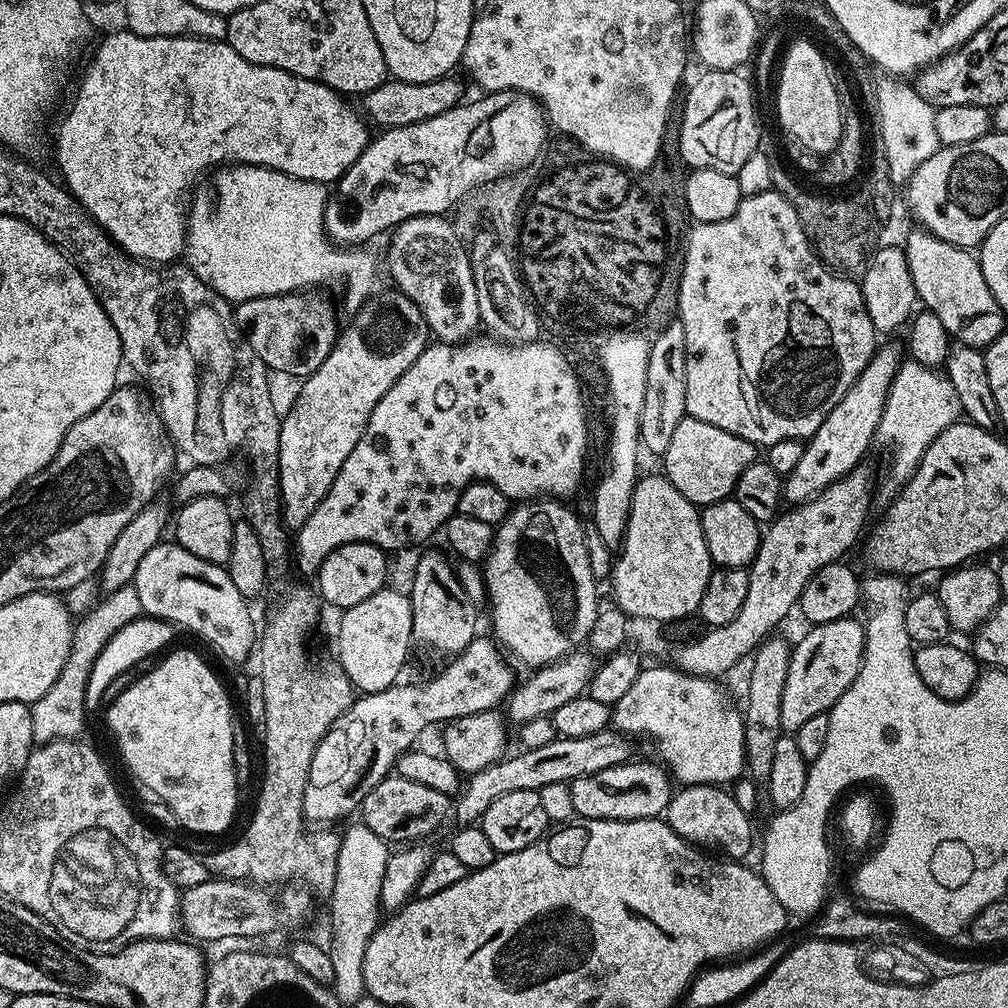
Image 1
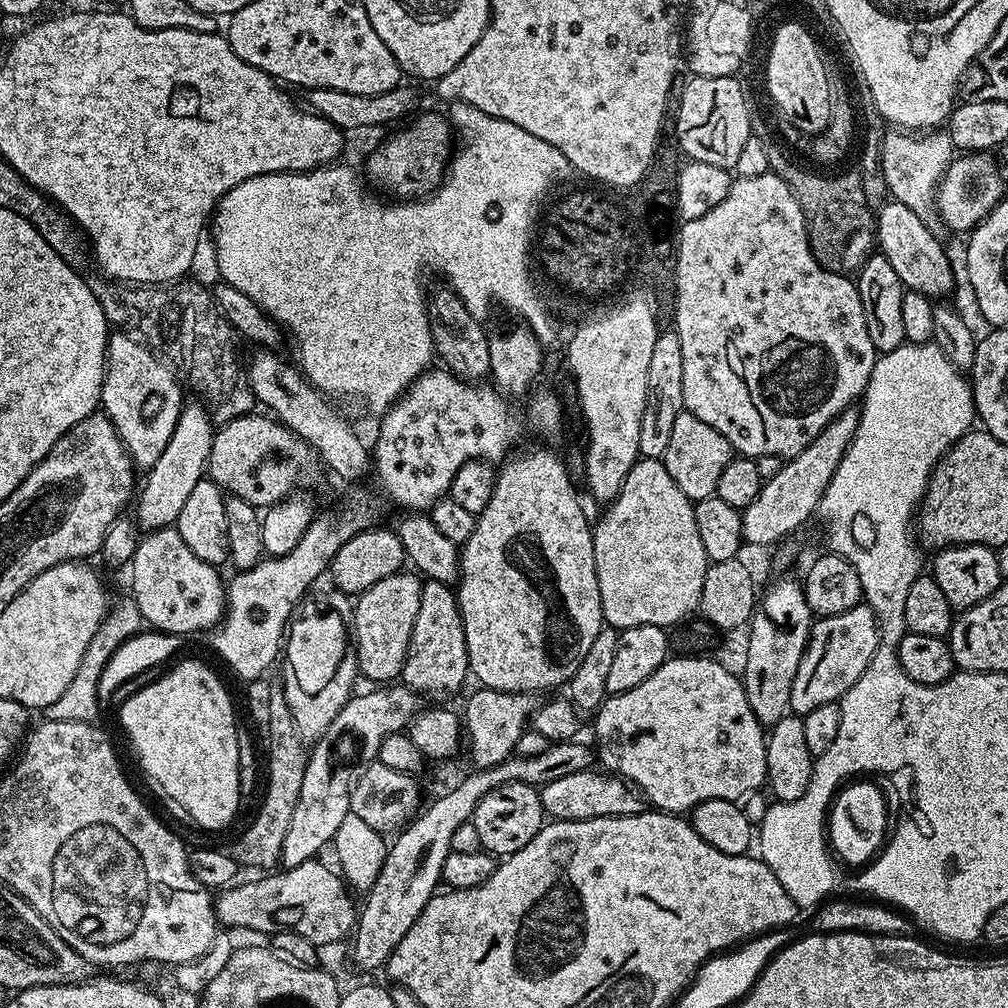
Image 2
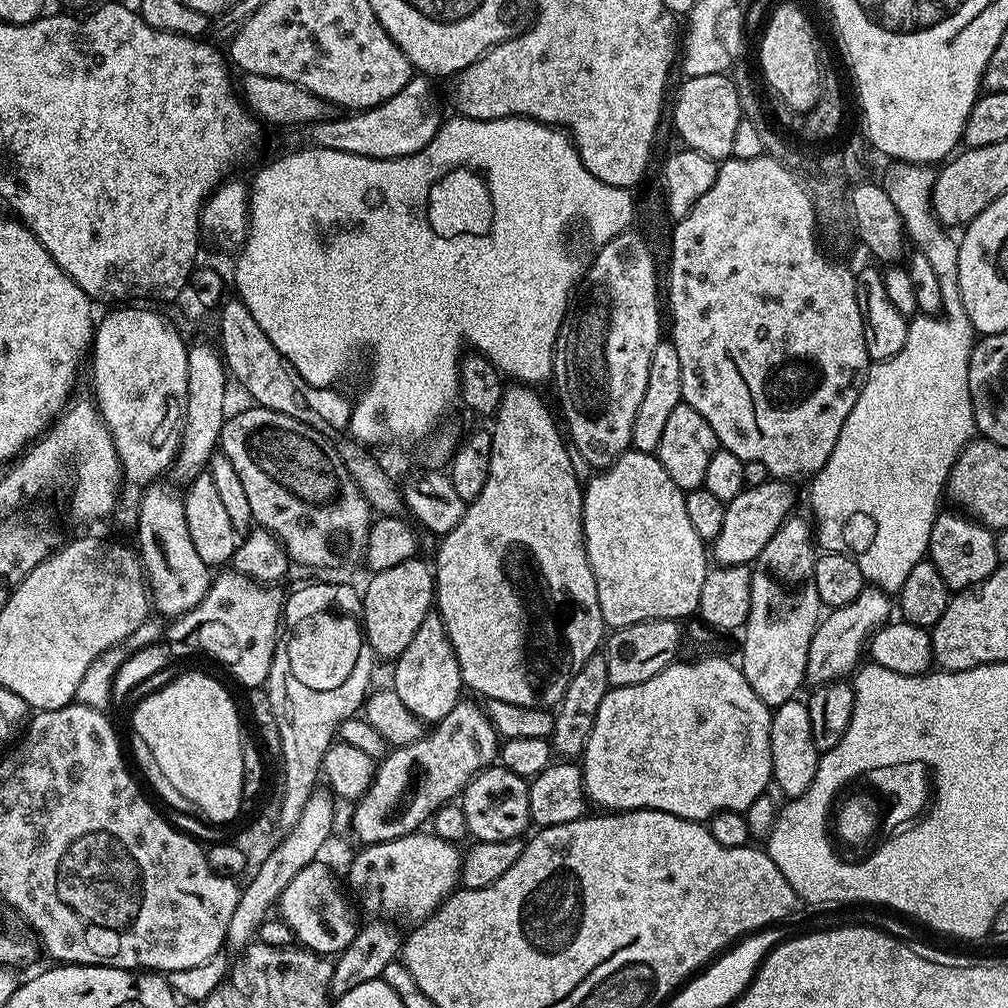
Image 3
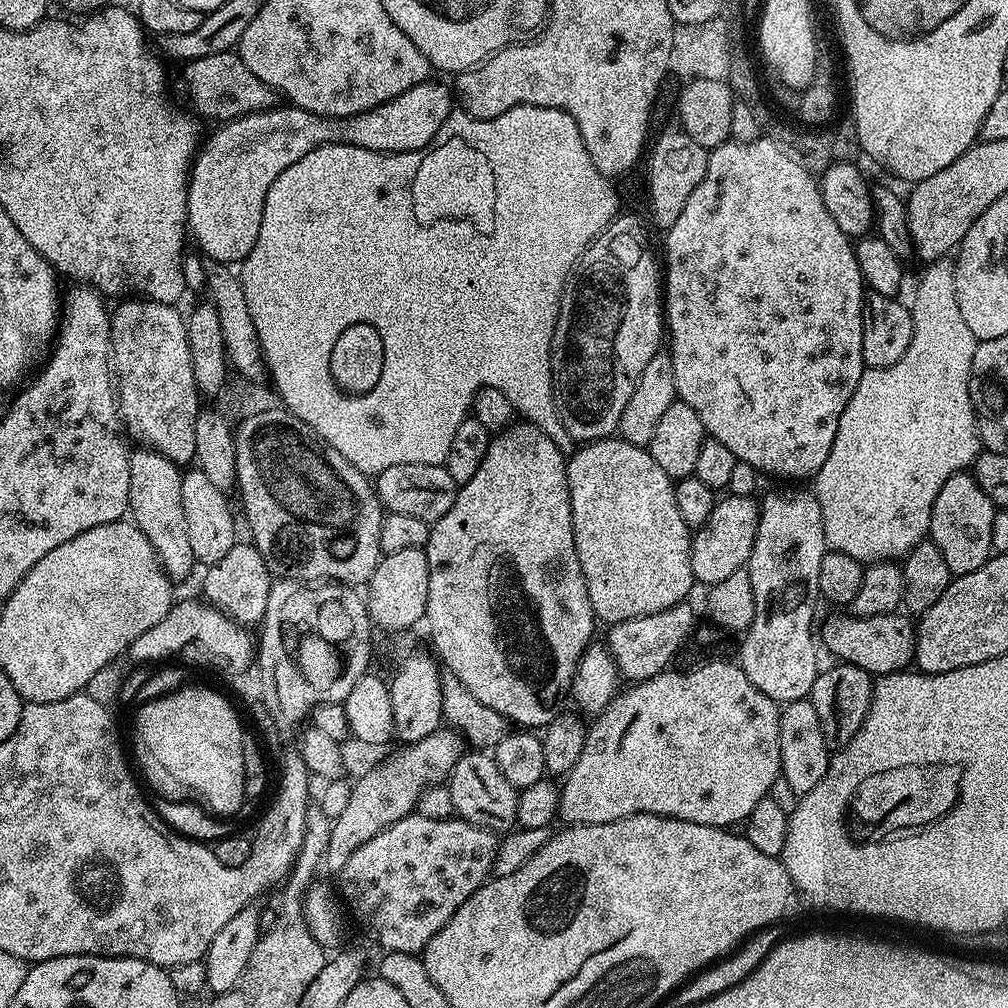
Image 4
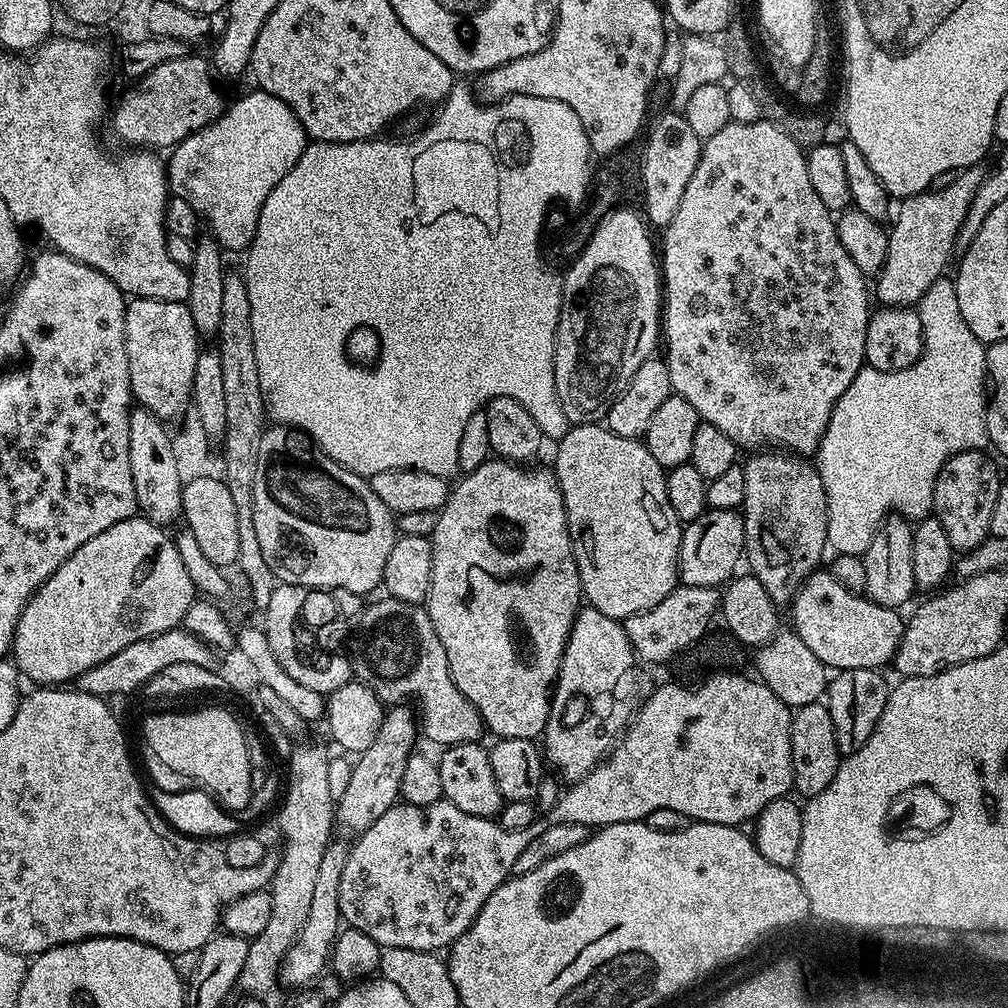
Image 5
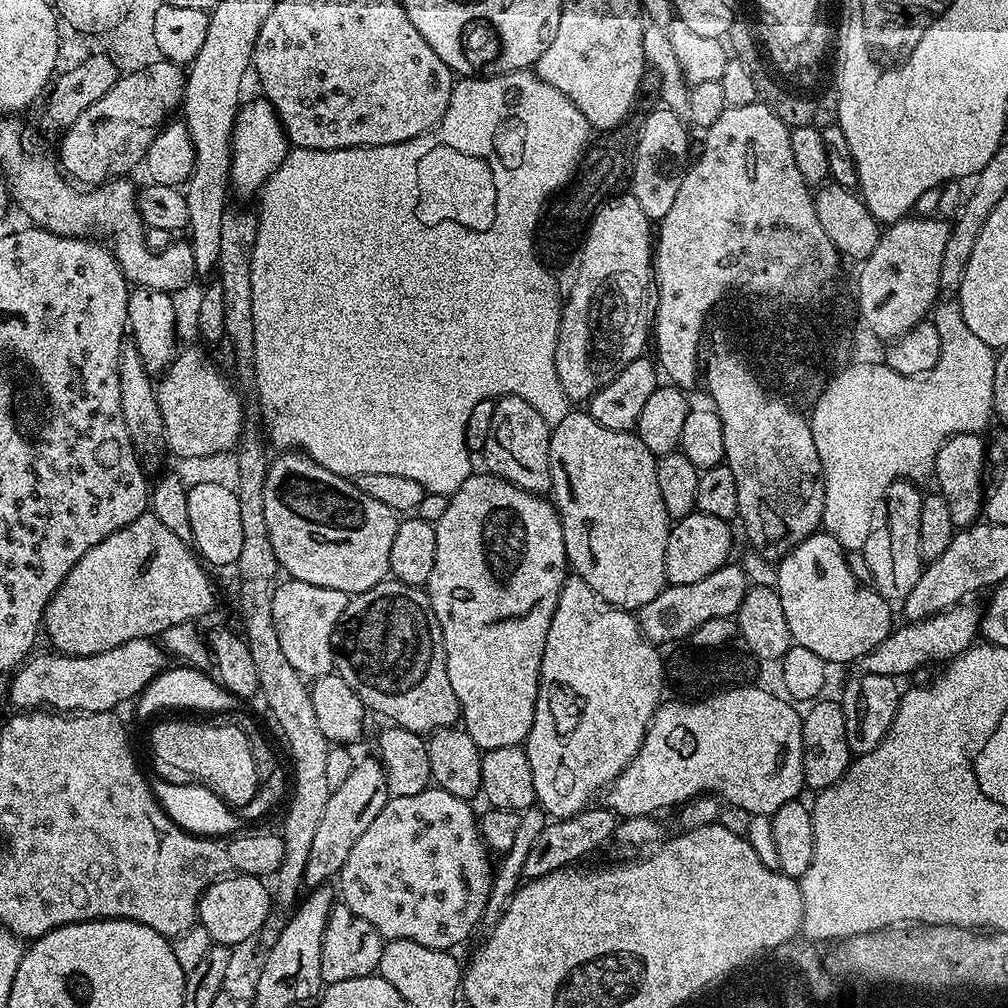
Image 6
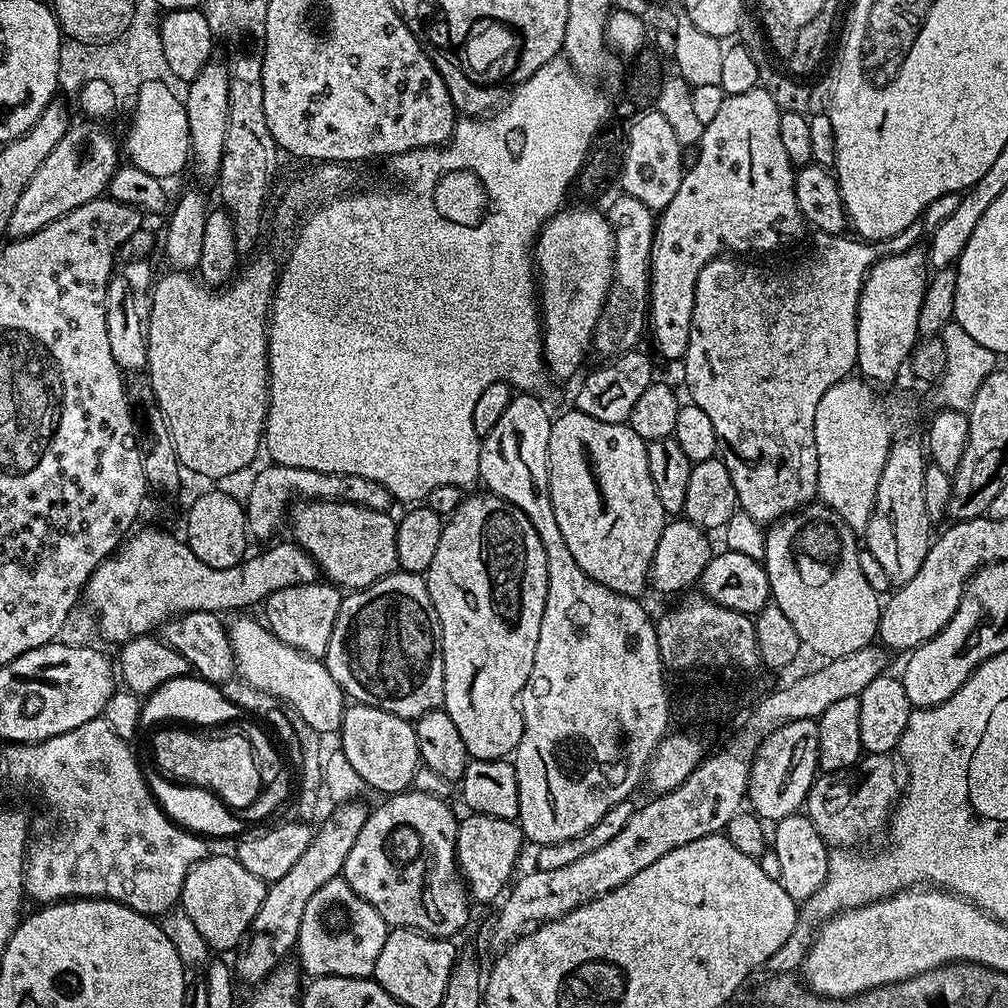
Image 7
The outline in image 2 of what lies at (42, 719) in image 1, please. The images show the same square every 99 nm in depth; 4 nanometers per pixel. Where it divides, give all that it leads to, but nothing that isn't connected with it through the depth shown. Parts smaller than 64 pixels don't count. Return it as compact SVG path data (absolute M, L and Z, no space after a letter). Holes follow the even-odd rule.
M126 596L126 599L122 602L117 605L115 603L108 616L103 620L102 626L98 628L98 633L91 638L86 653L82 656L82 662L79 663L78 671L74 674L74 679L66 688L66 692L58 698L57 702L51 703L44 709L45 719L52 721L86 721L88 723L97 721L98 710L101 711L102 708L98 698L100 676L102 676L102 672L114 652L120 648L123 642L139 633L143 626L141 612L131 597Z

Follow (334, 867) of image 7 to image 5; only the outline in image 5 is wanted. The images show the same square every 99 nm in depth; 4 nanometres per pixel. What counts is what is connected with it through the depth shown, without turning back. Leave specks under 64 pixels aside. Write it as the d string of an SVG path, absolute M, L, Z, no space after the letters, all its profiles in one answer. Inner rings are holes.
M398 704L385 711L382 726L378 726L378 735L364 752L355 757L346 790L335 801L334 824L339 831L340 828L351 834L366 831L401 799L402 774L406 774L406 762L417 747L416 736L418 740L418 716L408 704Z

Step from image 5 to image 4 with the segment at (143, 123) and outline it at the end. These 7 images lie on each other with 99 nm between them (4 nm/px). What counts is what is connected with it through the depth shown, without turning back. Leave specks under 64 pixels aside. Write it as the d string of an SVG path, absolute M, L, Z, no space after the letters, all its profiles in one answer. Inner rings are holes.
M235 51L190 60L183 68L184 73L181 74L180 80L184 83L184 96L189 104L187 107L197 117L205 116L208 120L216 120L215 122L227 122L242 118L246 114L265 112L268 108L277 107L278 94L273 88L254 78L250 70L246 70Z

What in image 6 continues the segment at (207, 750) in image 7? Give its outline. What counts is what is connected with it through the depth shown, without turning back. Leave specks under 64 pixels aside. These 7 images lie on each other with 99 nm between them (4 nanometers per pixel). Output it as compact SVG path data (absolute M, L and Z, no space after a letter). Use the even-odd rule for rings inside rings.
M164 720L152 728L152 752L162 760L166 767L181 772L181 777L189 778L198 785L207 785L233 809L244 808L260 786L260 775L254 766L254 754L250 742L240 729L239 723L232 724L195 724L192 720Z

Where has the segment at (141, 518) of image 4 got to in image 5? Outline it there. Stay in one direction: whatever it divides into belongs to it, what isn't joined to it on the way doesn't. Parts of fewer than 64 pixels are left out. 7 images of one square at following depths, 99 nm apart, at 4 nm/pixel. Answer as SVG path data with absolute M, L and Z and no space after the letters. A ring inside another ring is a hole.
M136 406L129 411L130 418L130 474L134 478L136 507L148 519L161 526L169 526L182 516L182 490L185 482L178 474L172 439L165 421L151 410Z

